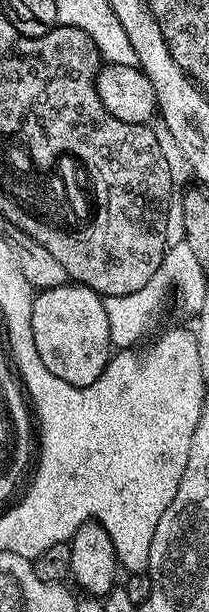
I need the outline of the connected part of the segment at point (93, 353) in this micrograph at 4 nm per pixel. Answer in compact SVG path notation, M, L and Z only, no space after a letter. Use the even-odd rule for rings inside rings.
M72 282L60 288L41 289L34 297L33 326L38 352L53 376L87 388L110 363L112 345L103 297L83 284Z

